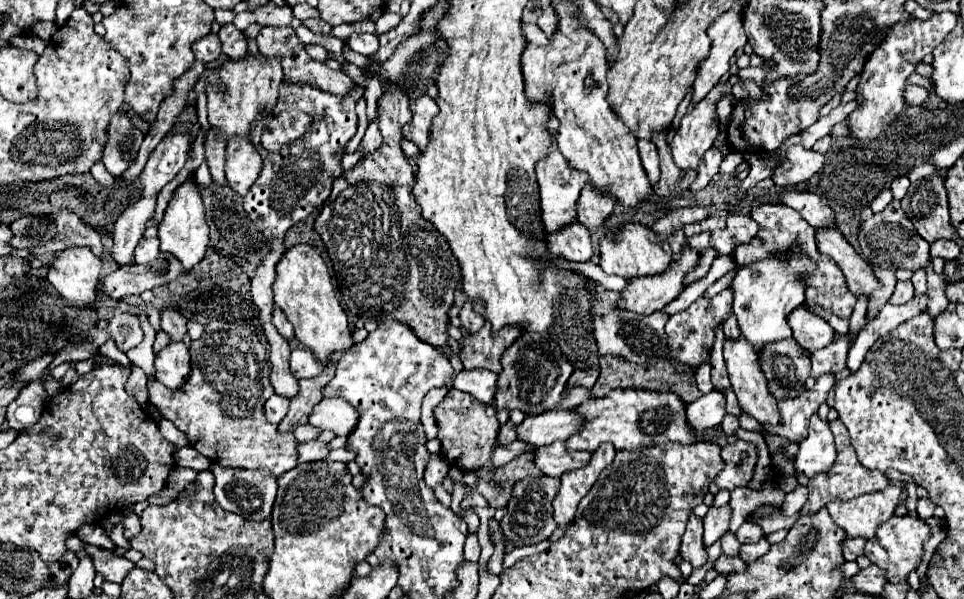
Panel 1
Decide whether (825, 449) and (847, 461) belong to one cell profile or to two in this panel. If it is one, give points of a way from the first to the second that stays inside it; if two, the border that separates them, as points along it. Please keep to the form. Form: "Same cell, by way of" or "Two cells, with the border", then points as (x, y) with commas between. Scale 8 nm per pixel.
Two cells, with the border (810, 479), (813, 479), (815, 478), (815, 476), (818, 475), (825, 475), (836, 464), (837, 449), (834, 443), (834, 436), (831, 432), (828, 422)

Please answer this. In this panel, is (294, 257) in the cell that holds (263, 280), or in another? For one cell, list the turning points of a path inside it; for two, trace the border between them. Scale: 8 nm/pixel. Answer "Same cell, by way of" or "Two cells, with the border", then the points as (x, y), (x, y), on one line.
Two cells, with the border (274, 305), (273, 282), (275, 281), (276, 276), (276, 265), (277, 262), (281, 259), (281, 256), (283, 256), (283, 254), (286, 252), (287, 247)

